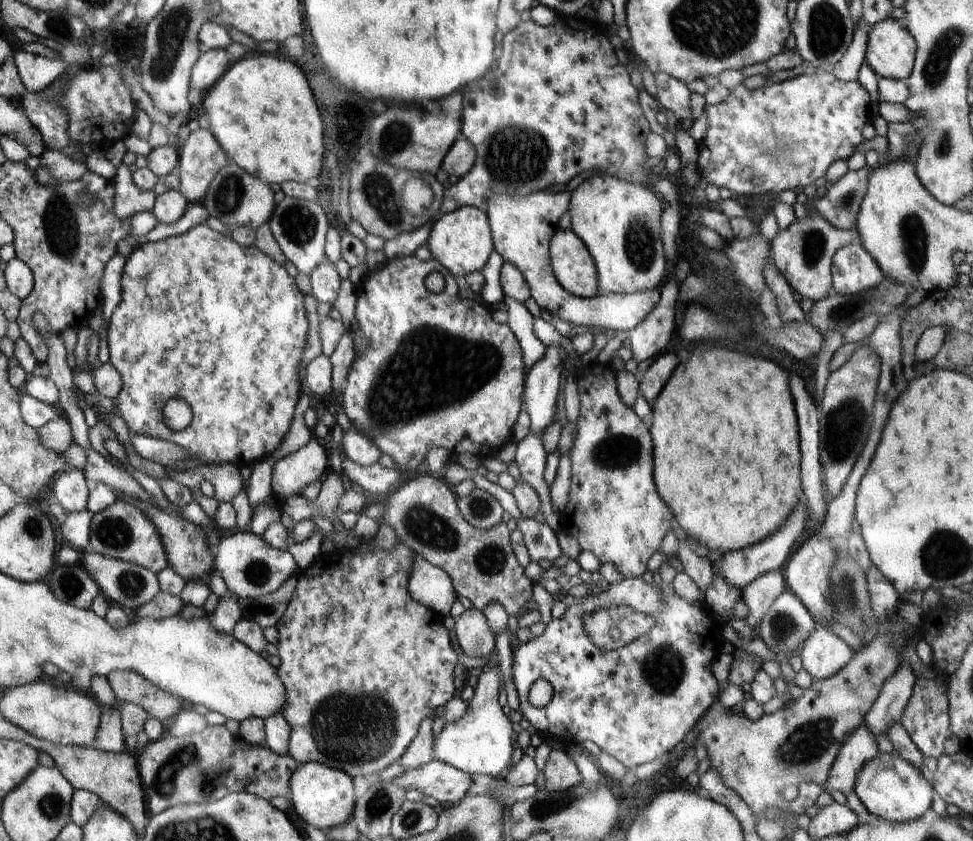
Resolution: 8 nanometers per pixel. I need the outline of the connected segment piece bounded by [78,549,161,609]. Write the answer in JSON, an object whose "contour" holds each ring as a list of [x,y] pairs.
{"contour":[[[87,549],[83,551],[78,564],[82,565],[82,568],[95,580],[101,593],[112,604],[120,607],[137,609],[139,606],[150,602],[161,591],[157,574],[134,563],[112,559]]]}

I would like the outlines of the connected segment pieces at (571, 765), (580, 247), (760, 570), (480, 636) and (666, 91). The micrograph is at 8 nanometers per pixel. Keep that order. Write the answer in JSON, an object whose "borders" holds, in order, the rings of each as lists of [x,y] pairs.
{"borders":[[[[552,749],[543,770],[548,792],[564,792],[578,786],[583,778],[576,763],[564,749]]],[[[558,228],[550,239],[549,259],[564,290],[585,299],[600,295],[594,259],[574,231]]],[[[800,500],[800,504],[796,506],[794,514],[792,514],[790,520],[786,522],[786,526],[777,530],[767,539],[764,539],[758,544],[744,547],[742,550],[724,553],[720,560],[712,563],[712,570],[715,574],[715,578],[717,575],[724,579],[726,583],[736,588],[743,589],[760,575],[766,574],[767,572],[782,570],[786,561],[790,558],[794,546],[796,546],[796,540],[798,540],[799,536],[804,532],[804,528],[806,528],[805,504],[806,502],[804,500]]],[[[466,609],[455,618],[455,629],[462,652],[467,657],[485,657],[495,648],[495,634],[481,610]]],[[[666,73],[655,74],[658,106],[663,111],[670,111],[677,120],[695,120],[690,107],[691,92],[683,82]]]]}

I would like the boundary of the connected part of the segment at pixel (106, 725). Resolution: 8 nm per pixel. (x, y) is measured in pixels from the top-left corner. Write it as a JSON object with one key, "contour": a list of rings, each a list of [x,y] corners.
{"contour":[[[102,707],[101,712],[101,723],[93,746],[104,752],[127,752],[119,708]]]}

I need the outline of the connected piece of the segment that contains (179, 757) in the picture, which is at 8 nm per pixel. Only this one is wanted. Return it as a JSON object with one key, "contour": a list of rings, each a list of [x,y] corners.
{"contour":[[[208,725],[202,732],[183,737],[166,734],[161,739],[148,743],[139,751],[138,772],[145,792],[146,811],[150,816],[160,814],[178,804],[208,804],[233,792],[249,792],[267,801],[276,797],[289,799],[290,779],[300,766],[299,762],[289,754],[279,755],[264,745],[247,743],[239,736],[230,733],[226,725]]]}

